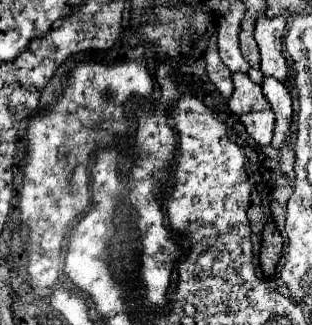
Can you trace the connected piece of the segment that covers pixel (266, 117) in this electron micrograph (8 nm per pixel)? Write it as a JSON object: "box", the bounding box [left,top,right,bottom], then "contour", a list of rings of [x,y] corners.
{"box":[240,109,274,145],"contour":[[[272,109],[268,111],[258,111],[258,113],[246,113],[240,117],[244,123],[248,135],[258,143],[258,145],[270,145],[272,133],[274,133],[274,113]]]}

